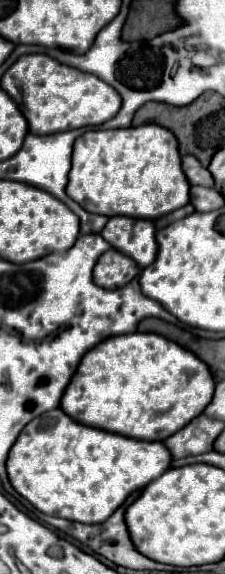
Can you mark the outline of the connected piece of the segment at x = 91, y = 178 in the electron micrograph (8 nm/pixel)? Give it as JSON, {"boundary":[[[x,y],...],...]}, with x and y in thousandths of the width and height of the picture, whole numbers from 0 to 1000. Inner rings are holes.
{"boundary":[[[716,218],[431,225],[342,239],[298,340],[440,375],[707,382],[840,354],[840,315],[804,294],[787,239]]]}

